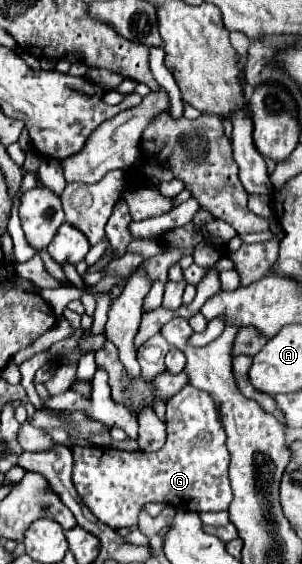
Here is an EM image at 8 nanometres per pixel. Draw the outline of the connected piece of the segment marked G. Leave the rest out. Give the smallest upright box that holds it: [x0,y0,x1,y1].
[72,386,232,528]

